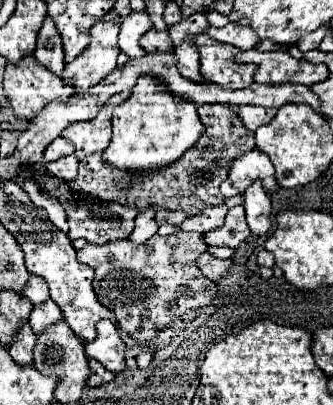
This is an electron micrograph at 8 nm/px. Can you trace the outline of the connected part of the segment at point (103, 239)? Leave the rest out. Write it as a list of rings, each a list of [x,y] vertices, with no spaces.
[[[36,164],[36,166],[28,166],[28,168],[22,168],[22,174],[18,176],[18,184],[22,184],[26,178],[34,176],[34,174],[46,174],[46,178],[42,178],[42,190],[48,192],[48,194],[54,194],[60,198],[62,206],[66,208],[66,214],[68,214],[68,224],[70,224],[70,232],[68,236],[72,240],[76,238],[84,238],[86,242],[90,244],[106,244],[106,242],[116,242],[116,240],[126,240],[130,236],[130,232],[134,230],[134,218],[138,214],[138,210],[134,208],[128,208],[128,206],[118,206],[118,204],[106,204],[106,202],[98,202],[98,200],[82,200],[80,202],[74,202],[72,200],[72,194],[68,192],[68,184],[66,182],[60,182],[58,178],[50,176],[44,168],[44,164]]]

